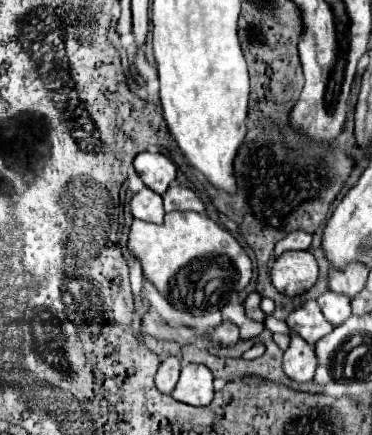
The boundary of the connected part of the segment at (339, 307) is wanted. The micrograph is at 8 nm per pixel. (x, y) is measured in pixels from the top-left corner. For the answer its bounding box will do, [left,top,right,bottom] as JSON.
[318,290,352,326]

